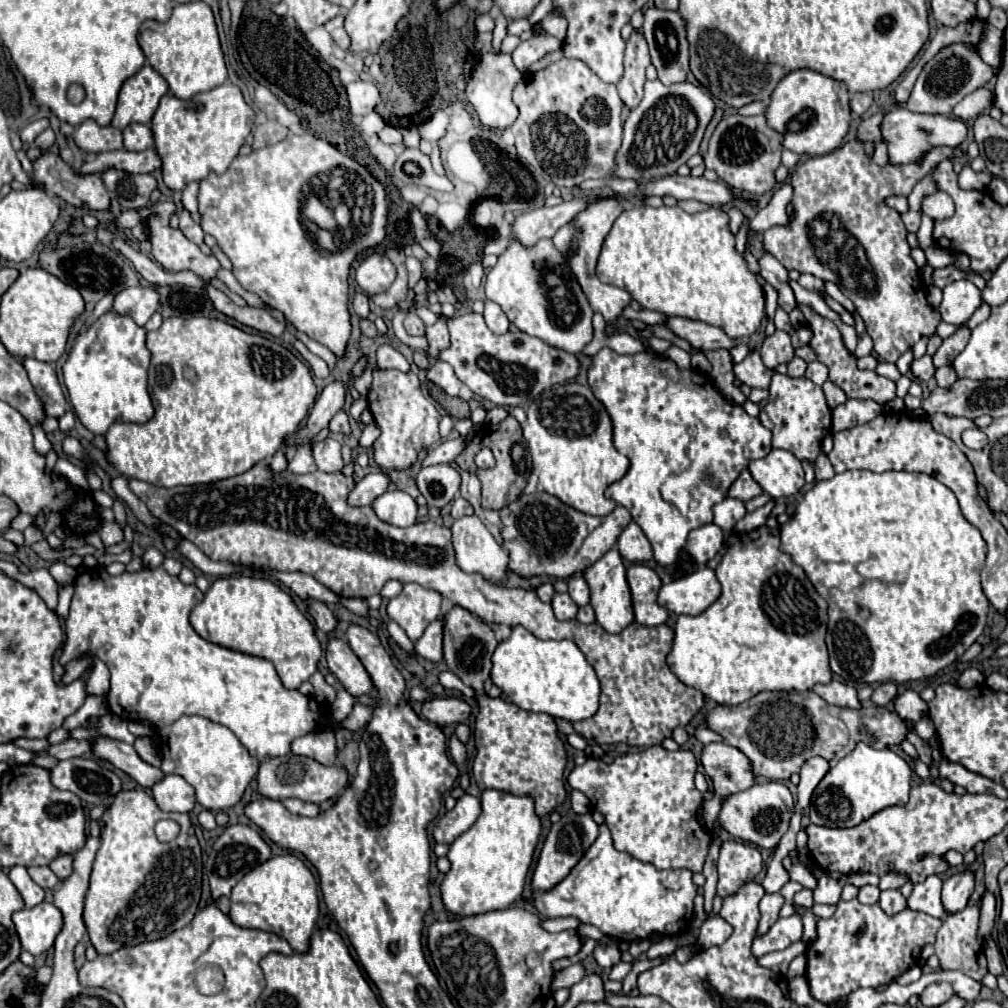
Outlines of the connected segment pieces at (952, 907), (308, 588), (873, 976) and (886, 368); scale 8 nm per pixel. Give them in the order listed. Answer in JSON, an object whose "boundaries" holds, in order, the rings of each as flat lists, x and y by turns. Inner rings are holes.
{"boundaries":[[[965,871,961,875,951,875,949,879,943,881,941,901,943,901,947,915,961,913,967,907,973,885,975,885,975,877,973,877,971,871]],[[273,571,273,577,279,579,283,585,287,585,301,599,303,597,315,597,315,601,323,601,323,603,337,603,339,601,339,597,333,591,329,591,325,585,317,583,311,575]],[[857,899,839,901,833,917,817,921,817,941,813,941,807,947,807,979,811,995,819,1001,831,1001,843,999,845,995,849,995,859,987,877,989,881,985,887,985,897,975,901,975,903,971,907,971,917,963,923,945,935,941,939,925,941,925,939,919,911,909,903,909,897,915,885,915,885,911,879,905,863,905]],[[881,361,879,365,877,365,877,369,875,369,879,375,883,375,883,377,887,377,887,379,891,379,891,381,897,381,899,377,901,377,901,373,899,373,899,369,897,369,897,365,895,363,885,363,885,361]]]}

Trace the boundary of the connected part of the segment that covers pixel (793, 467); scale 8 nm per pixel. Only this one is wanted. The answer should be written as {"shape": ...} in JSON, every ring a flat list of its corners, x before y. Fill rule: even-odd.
{"shape":[[773,449,763,459,751,461,749,471,761,489,773,499,795,495,805,485,801,461,783,449]]}

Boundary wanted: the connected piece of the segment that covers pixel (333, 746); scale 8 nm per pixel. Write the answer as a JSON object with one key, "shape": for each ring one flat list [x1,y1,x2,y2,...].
{"shape":[[319,729,313,731,305,737,299,737,291,745,295,755,305,755,311,757,323,765,333,765,335,755,337,755,337,743,335,743,335,733,333,729]]}

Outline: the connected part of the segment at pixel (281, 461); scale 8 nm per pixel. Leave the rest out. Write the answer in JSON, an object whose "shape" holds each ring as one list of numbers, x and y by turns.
{"shape":[[279,449,279,451,273,455,269,467,271,467,271,471,275,471,275,473,287,469,287,455,285,455,285,449]]}

